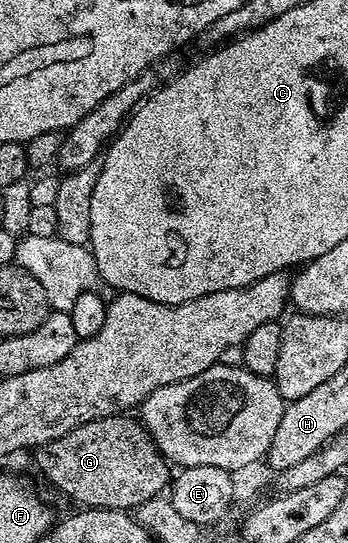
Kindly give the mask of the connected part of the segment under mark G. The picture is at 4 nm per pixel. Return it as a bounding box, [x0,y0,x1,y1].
[36,415,172,510]

